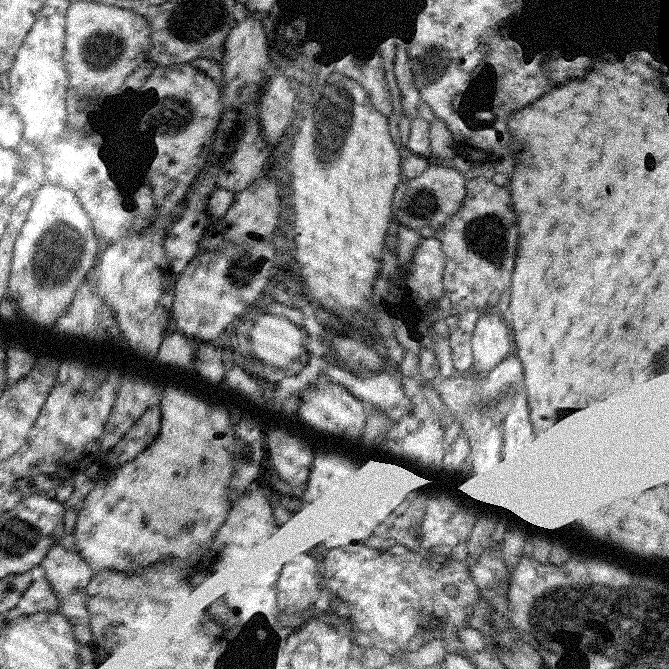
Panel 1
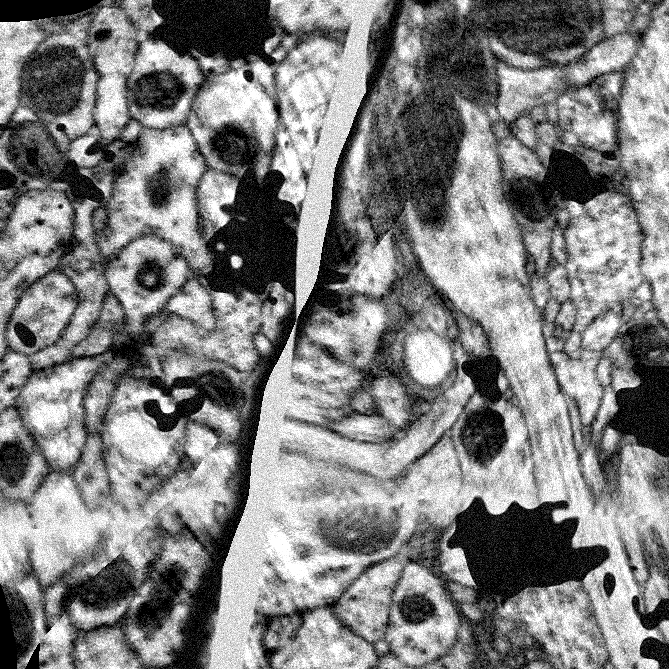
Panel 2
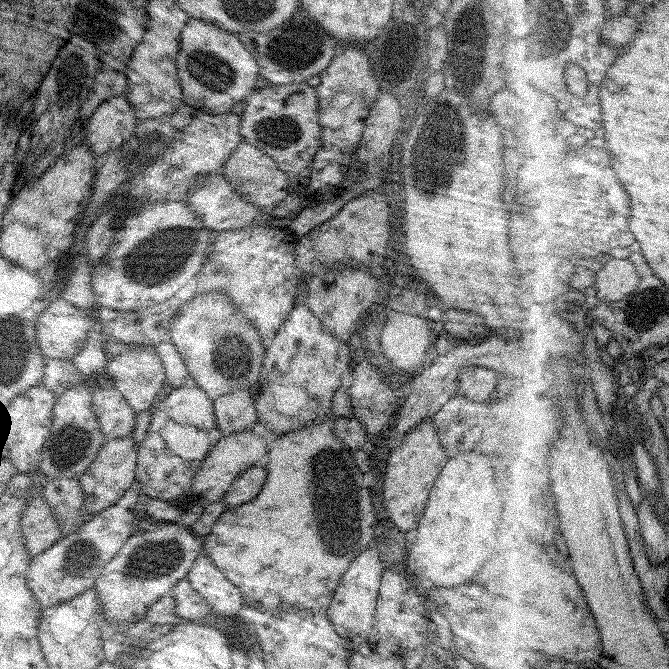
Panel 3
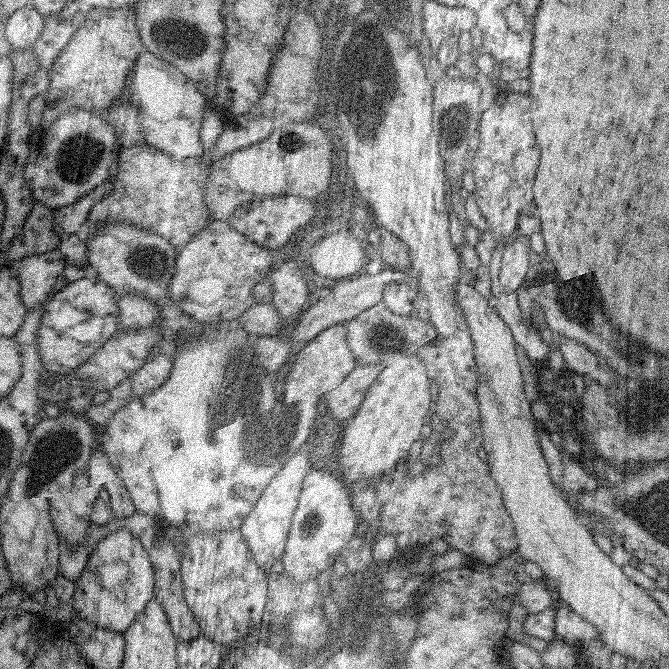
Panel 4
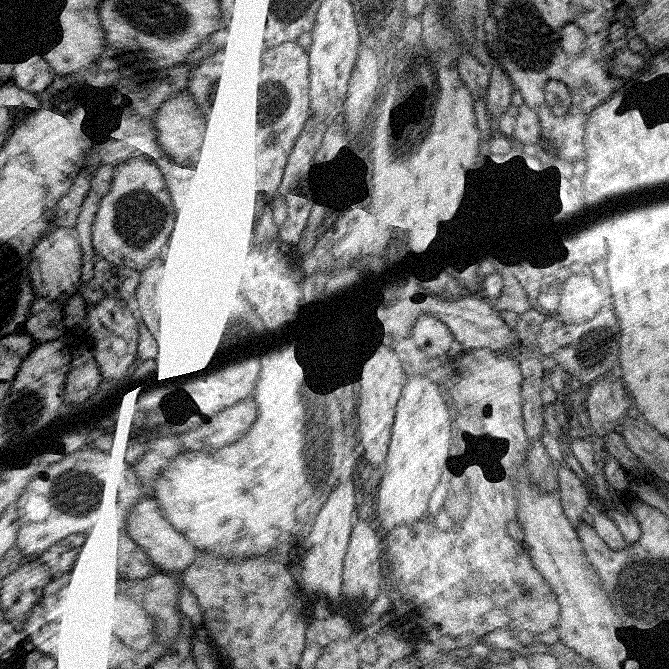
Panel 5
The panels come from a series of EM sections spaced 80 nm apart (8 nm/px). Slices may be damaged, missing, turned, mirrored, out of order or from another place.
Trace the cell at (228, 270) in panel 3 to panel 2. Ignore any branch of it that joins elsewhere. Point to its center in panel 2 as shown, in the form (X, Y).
(238, 311)

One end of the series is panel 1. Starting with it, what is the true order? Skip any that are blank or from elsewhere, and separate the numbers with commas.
1, 5, 3, 4, 2

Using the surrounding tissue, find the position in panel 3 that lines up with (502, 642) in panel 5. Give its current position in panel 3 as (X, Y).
(553, 663)

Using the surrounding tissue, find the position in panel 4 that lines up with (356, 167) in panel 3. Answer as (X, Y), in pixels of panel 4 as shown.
(277, 89)

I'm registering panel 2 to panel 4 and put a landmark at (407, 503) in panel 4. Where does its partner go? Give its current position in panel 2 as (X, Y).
(506, 614)

